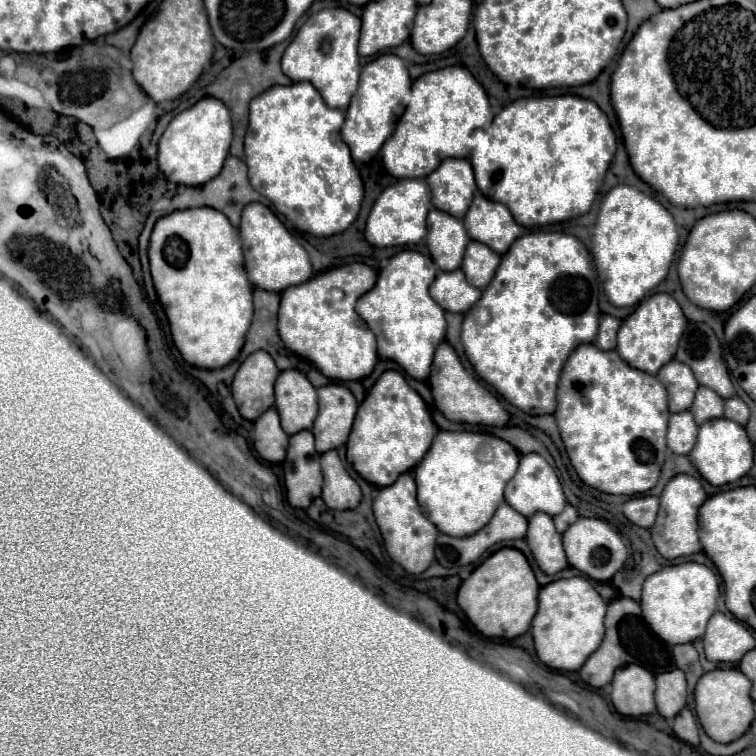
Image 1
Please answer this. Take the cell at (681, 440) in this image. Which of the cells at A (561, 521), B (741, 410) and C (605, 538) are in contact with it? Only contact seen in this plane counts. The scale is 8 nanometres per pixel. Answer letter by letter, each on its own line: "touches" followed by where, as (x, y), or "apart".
A: apart
B: apart
C: apart

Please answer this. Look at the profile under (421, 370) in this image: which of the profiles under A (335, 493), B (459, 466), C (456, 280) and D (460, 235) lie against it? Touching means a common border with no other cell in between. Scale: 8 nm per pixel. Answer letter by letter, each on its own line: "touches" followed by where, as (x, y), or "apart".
A: apart
B: apart
C: touches (431, 296)
D: touches (433, 261)

